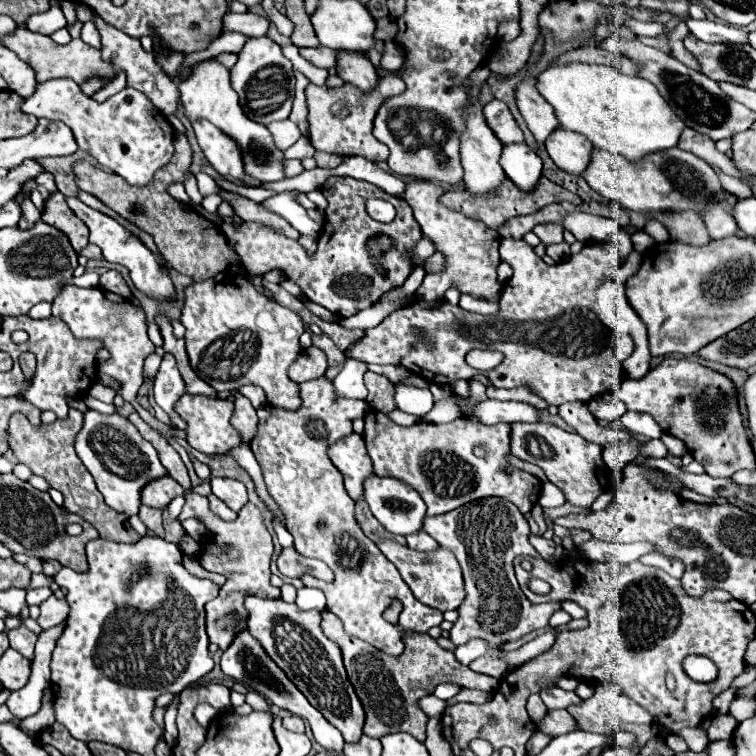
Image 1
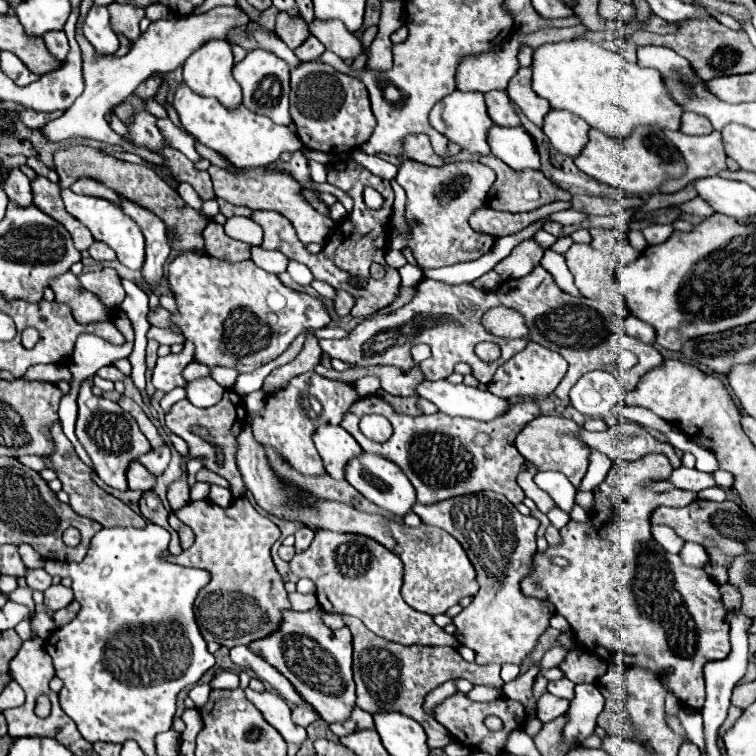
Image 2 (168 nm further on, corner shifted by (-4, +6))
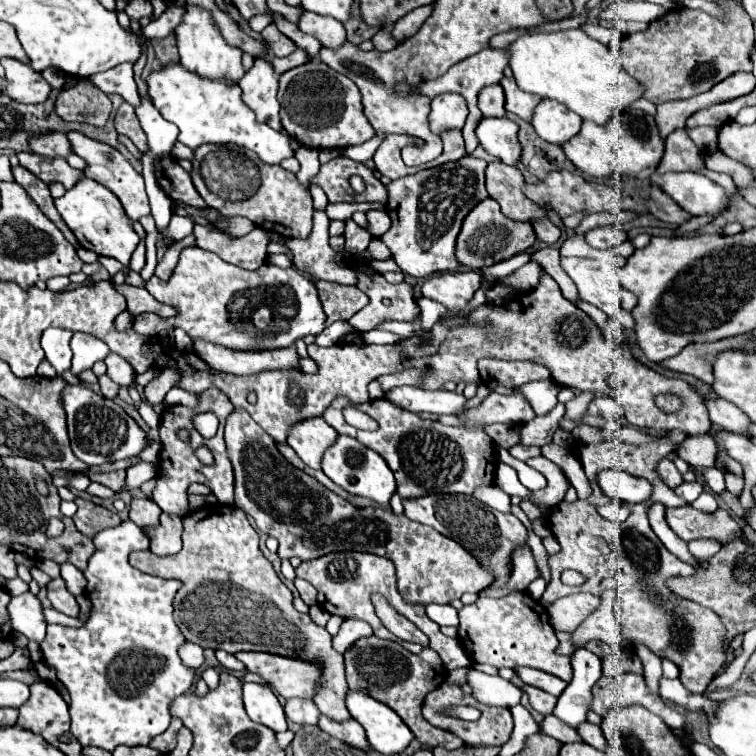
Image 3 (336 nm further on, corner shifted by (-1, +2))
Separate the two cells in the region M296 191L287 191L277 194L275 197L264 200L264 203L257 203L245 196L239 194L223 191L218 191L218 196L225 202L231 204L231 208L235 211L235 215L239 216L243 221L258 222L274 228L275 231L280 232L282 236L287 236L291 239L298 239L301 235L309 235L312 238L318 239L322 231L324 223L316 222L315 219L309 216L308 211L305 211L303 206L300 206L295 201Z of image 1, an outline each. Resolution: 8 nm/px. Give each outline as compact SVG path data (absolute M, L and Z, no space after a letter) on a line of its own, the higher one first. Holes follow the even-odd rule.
M222 189L218 191L218 196L225 202L229 202L231 208L235 211L235 215L239 216L243 221L267 225L274 228L275 231L280 232L282 236L287 236L291 239L297 240L302 235L288 219L269 210L262 203L257 203L245 196L230 191L223 191Z
M296 191L281 192L275 197L264 200L263 204L269 210L288 219L300 234L318 239L324 223L316 222L309 216L308 211L305 211L305 208L295 201L296 193Z

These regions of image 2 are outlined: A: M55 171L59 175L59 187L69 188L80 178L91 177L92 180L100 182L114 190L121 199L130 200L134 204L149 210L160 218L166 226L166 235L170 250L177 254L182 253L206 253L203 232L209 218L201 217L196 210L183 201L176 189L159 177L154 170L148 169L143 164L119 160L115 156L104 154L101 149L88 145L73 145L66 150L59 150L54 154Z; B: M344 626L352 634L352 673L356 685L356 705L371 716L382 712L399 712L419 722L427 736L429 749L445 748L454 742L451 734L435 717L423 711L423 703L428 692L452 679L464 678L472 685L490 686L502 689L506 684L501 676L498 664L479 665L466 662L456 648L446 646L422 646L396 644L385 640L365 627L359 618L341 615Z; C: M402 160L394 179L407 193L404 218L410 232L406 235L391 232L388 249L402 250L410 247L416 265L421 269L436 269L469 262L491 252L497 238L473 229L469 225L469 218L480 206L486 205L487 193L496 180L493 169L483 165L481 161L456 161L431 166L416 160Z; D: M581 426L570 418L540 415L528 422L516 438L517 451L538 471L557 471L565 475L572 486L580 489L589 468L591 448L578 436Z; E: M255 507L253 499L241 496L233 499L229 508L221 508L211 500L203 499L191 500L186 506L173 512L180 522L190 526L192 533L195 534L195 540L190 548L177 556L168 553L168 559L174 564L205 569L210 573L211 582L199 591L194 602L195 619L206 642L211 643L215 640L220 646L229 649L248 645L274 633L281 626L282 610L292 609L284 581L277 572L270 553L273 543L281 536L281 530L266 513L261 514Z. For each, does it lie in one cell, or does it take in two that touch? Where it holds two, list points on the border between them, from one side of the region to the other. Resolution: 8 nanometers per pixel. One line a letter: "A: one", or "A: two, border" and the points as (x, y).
A: one
B: one
C: one
D: one
E: one

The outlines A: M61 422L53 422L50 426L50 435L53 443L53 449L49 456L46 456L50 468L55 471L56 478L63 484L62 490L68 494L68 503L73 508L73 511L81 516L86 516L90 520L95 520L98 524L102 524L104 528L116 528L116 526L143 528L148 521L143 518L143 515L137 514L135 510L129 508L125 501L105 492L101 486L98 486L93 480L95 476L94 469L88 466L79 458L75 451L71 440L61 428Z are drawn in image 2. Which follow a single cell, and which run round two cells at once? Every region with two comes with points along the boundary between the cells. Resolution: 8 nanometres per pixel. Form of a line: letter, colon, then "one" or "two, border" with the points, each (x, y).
A: one

